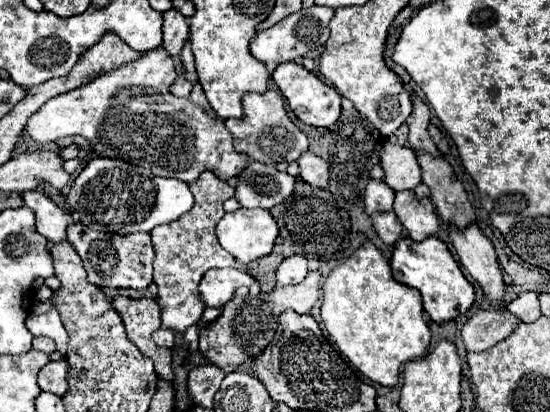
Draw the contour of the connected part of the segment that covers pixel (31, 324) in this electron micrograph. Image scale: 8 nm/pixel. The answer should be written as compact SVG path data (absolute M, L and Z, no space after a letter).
M51 310L47 314L29 314L25 320L27 330L33 336L49 336L55 340L57 344L57 352L61 352L65 356L67 346L69 346L69 338L67 338L67 330L63 328L57 310Z

